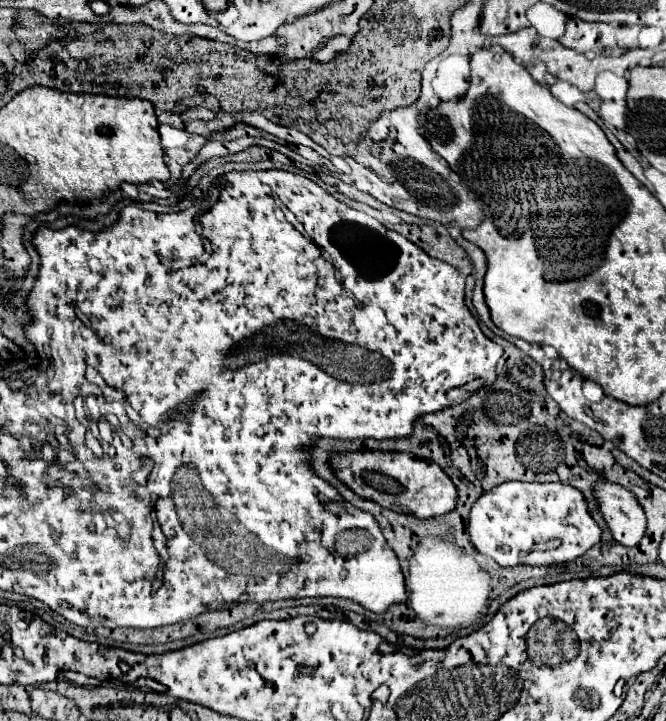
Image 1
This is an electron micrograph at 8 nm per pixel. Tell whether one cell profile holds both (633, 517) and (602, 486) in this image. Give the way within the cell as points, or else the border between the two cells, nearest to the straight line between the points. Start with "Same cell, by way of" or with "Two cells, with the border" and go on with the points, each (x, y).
Same cell, by way of (632, 507), (614, 502)

